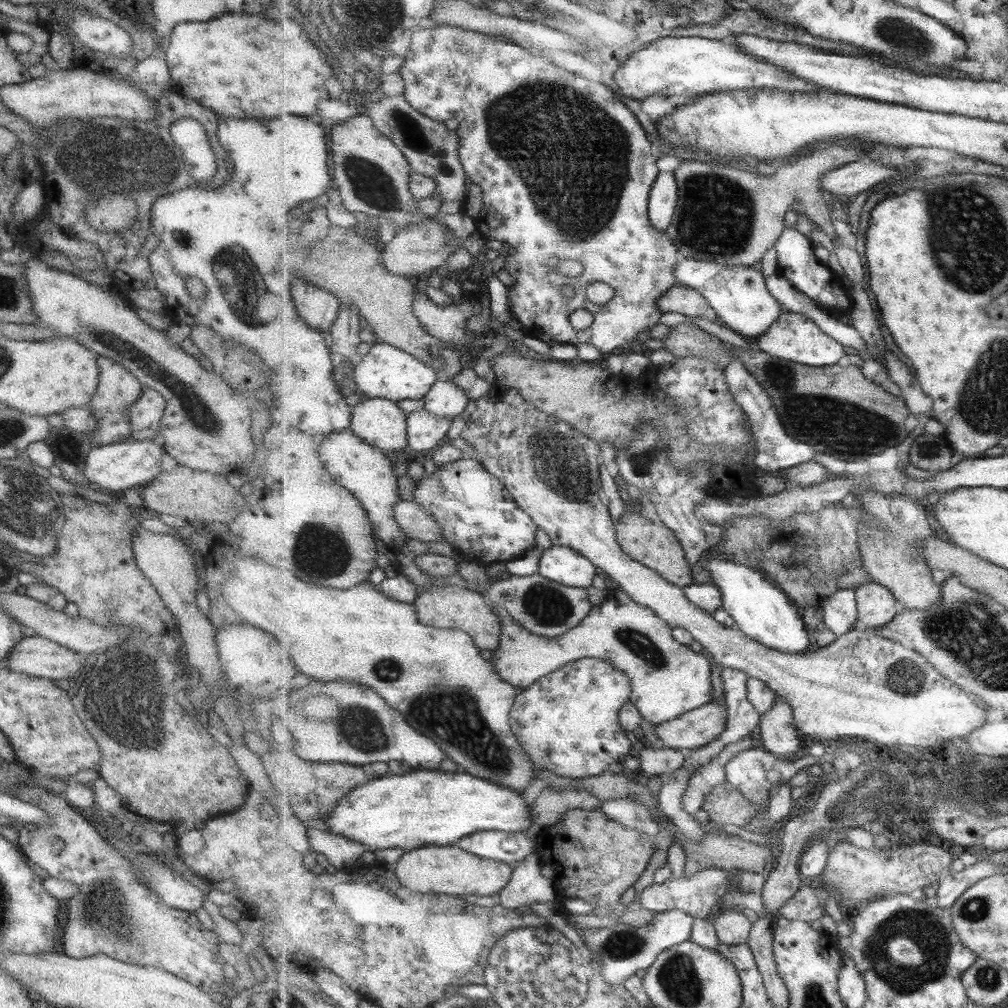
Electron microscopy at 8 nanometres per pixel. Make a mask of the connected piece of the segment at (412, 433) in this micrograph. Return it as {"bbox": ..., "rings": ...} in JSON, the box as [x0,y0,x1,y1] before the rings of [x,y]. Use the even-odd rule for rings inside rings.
{"bbox":[407,409,453,451],"rings":[[[422,409],[407,415],[408,445],[416,451],[437,449],[449,439],[453,421],[435,417]]]}

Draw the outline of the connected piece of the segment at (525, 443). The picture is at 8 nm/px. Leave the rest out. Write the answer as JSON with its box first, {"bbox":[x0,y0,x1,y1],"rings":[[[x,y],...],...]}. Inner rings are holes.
{"bbox":[461,382,989,754],"rings":[[[494,382],[489,395],[471,401],[462,416],[467,422],[467,430],[461,438],[474,448],[477,452],[476,459],[487,471],[504,482],[515,502],[545,531],[552,547],[571,547],[586,555],[601,574],[611,576],[618,588],[626,591],[635,602],[654,610],[672,629],[681,627],[688,630],[713,662],[725,669],[746,672],[749,677],[765,682],[777,696],[783,697],[794,708],[797,729],[811,736],[814,741],[871,740],[878,746],[898,744],[919,754],[927,754],[946,740],[968,737],[989,722],[988,710],[979,708],[967,691],[943,677],[931,662],[905,641],[893,642],[893,639],[883,638],[877,632],[859,632],[853,629],[826,647],[812,648],[803,653],[788,653],[757,642],[737,627],[726,627],[707,611],[695,606],[687,598],[685,589],[669,582],[651,567],[637,562],[620,546],[616,536],[617,521],[601,499],[601,447],[597,446],[597,442],[587,438],[587,434],[581,430],[576,430],[571,422],[564,422],[555,414],[547,414],[525,402],[519,389]]]}

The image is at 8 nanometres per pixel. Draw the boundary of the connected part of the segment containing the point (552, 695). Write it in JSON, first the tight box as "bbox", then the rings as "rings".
{"bbox":[510,658,634,779],"rings":[[[582,658],[519,692],[510,712],[511,726],[538,769],[572,779],[599,776],[614,762],[634,754],[620,725],[621,710],[632,694],[631,680],[612,662]]]}

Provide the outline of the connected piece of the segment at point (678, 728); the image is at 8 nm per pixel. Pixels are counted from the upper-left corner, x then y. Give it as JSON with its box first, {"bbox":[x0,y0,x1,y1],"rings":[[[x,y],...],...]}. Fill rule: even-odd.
{"bbox":[655,701,728,749],"rings":[[[711,701],[675,720],[657,724],[655,735],[665,747],[699,749],[709,745],[709,742],[717,742],[718,736],[725,732],[728,721],[726,702],[721,705]]]}

